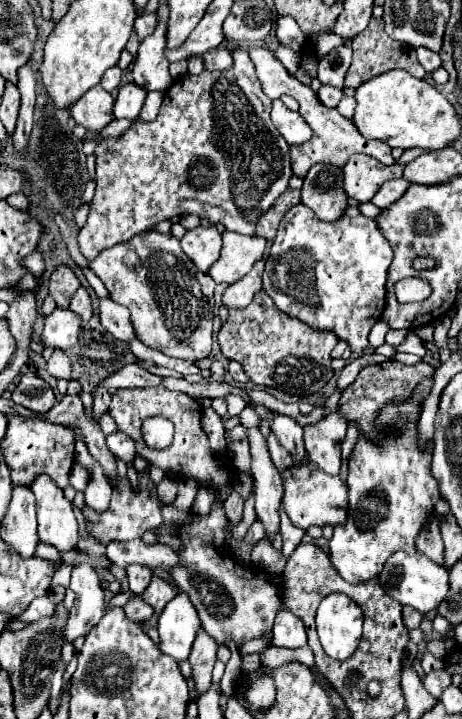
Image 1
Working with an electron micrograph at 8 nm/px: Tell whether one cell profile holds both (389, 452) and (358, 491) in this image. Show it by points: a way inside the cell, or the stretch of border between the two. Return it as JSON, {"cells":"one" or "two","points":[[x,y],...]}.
{"cells":"one","points":[[364,471]]}

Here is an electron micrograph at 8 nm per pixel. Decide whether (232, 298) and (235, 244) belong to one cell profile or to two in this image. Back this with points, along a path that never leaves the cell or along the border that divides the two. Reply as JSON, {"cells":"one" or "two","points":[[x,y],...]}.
{"cells":"two","points":[[225,286],[234,284],[237,280],[240,280],[241,278],[247,276],[247,274],[251,272],[253,266],[255,266],[257,262],[264,260]]}

